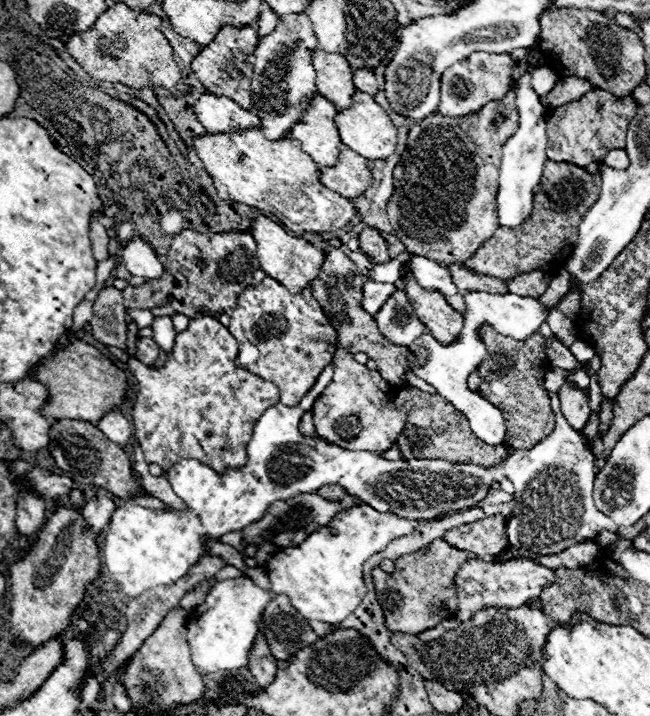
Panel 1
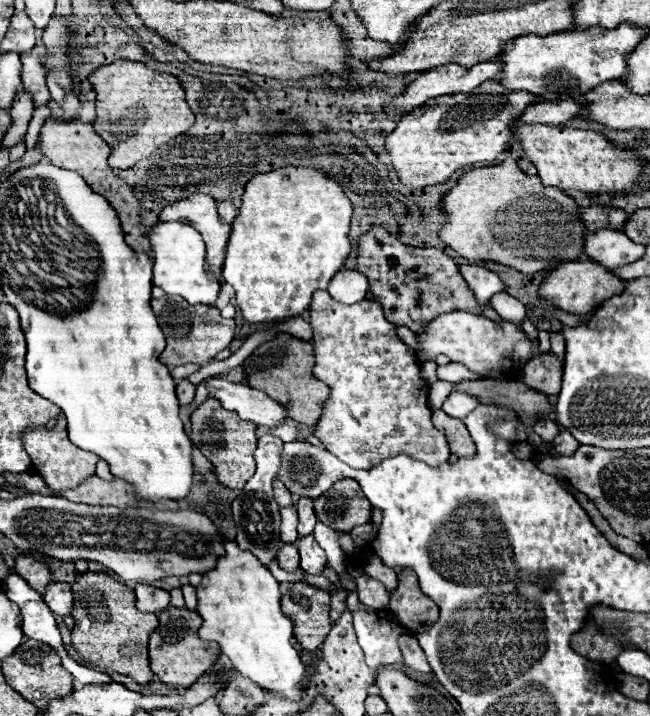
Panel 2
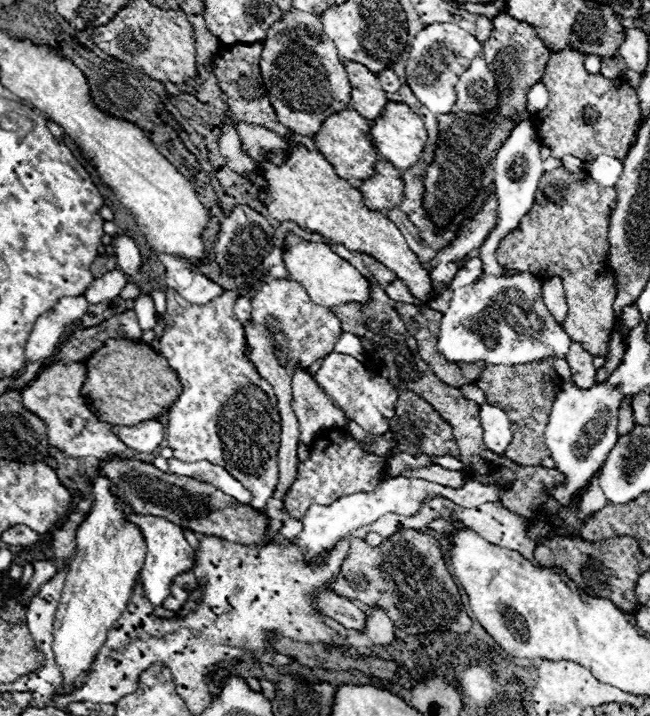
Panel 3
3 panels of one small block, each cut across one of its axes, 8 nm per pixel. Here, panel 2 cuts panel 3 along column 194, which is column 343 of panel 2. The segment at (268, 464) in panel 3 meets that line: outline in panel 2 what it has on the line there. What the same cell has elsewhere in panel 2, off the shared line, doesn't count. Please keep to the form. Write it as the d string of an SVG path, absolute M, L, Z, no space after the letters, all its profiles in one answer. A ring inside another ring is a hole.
M326 290L314 292L310 306L310 326L314 346L314 376L330 386L330 396L322 410L322 416L314 428L314 436L324 444L326 450L336 454L342 462L352 468L368 470L386 458L398 454L414 456L430 466L448 462L450 450L446 436L432 426L428 406L428 382L420 378L420 364L414 350L404 344L396 334L396 324L388 322L380 304L362 300L356 304L340 304L330 298Z

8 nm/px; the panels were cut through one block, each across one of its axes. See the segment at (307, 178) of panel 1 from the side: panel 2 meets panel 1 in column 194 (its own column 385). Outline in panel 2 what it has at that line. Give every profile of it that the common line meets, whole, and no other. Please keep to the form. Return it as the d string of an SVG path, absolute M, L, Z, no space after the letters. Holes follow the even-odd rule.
M468 92L468 94L454 94L454 96L442 96L426 102L422 108L416 108L414 112L408 112L400 118L394 132L386 136L384 148L390 154L392 166L400 178L400 182L412 190L440 184L448 180L456 170L472 166L472 164L492 164L496 156L506 148L508 140L514 136L510 124L516 122L516 118L536 100L536 96L530 96L528 92Z

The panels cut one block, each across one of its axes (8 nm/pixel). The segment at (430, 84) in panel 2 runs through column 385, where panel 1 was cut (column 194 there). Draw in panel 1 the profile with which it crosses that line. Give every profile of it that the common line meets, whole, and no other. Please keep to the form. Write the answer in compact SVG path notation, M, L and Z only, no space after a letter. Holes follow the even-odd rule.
M202 94L200 100L194 104L194 112L202 122L202 126L208 132L216 132L216 134L244 132L246 128L256 128L262 124L256 114L240 108L238 104L234 104L234 100L214 94Z

